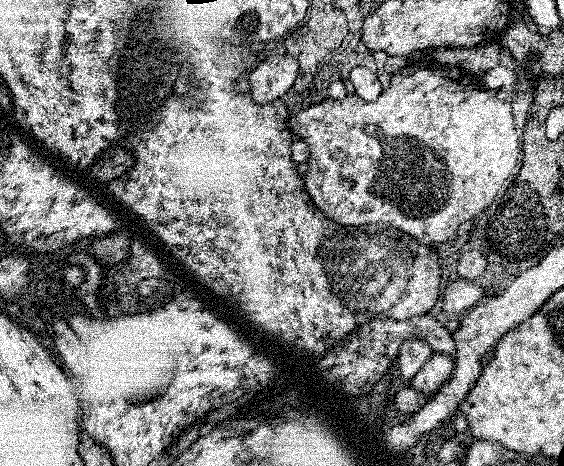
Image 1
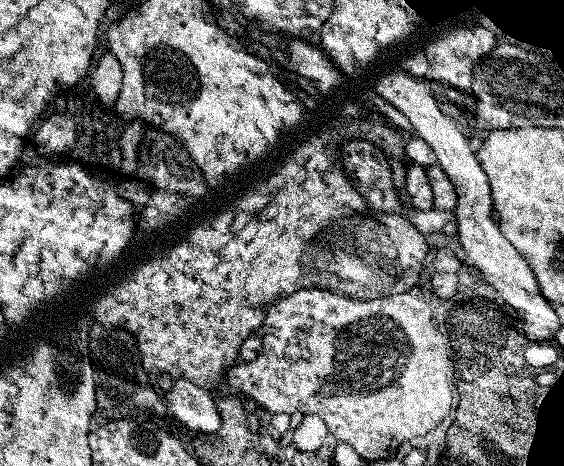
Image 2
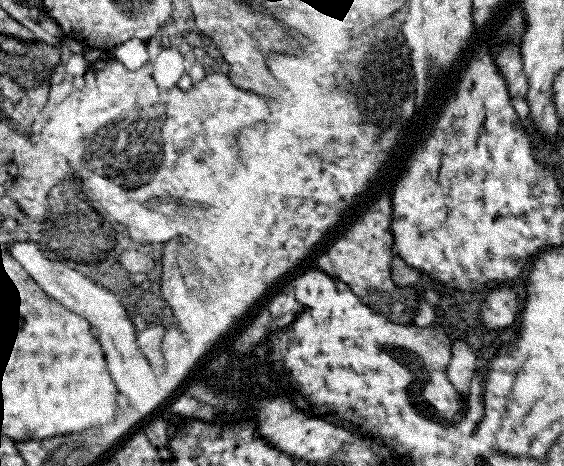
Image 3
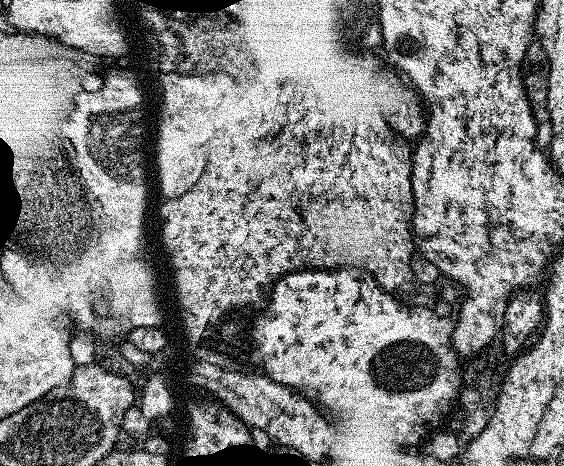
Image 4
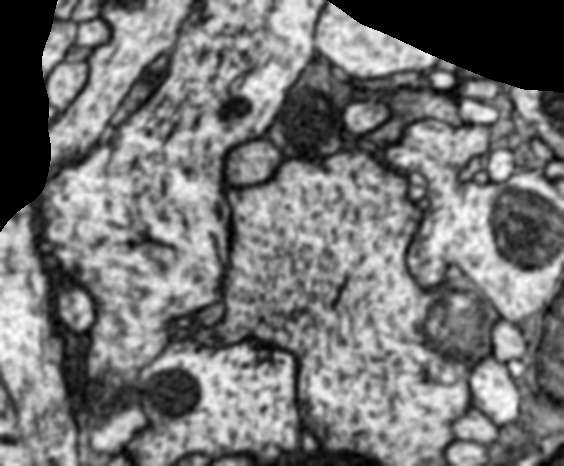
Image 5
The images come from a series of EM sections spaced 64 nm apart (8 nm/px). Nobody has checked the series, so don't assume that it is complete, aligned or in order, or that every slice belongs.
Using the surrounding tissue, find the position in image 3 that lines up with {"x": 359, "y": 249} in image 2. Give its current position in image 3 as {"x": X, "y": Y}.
{"x": 220, "y": 274}

